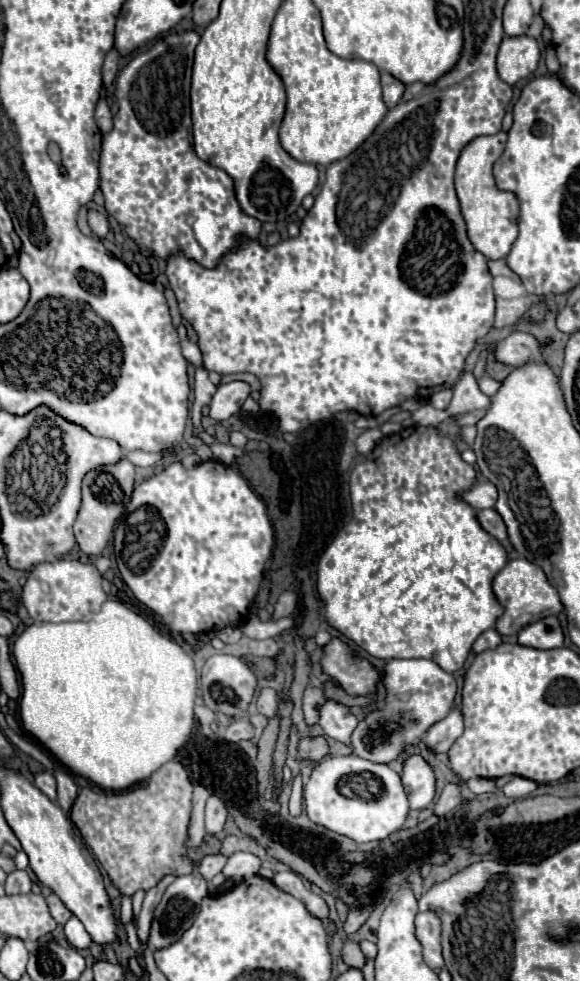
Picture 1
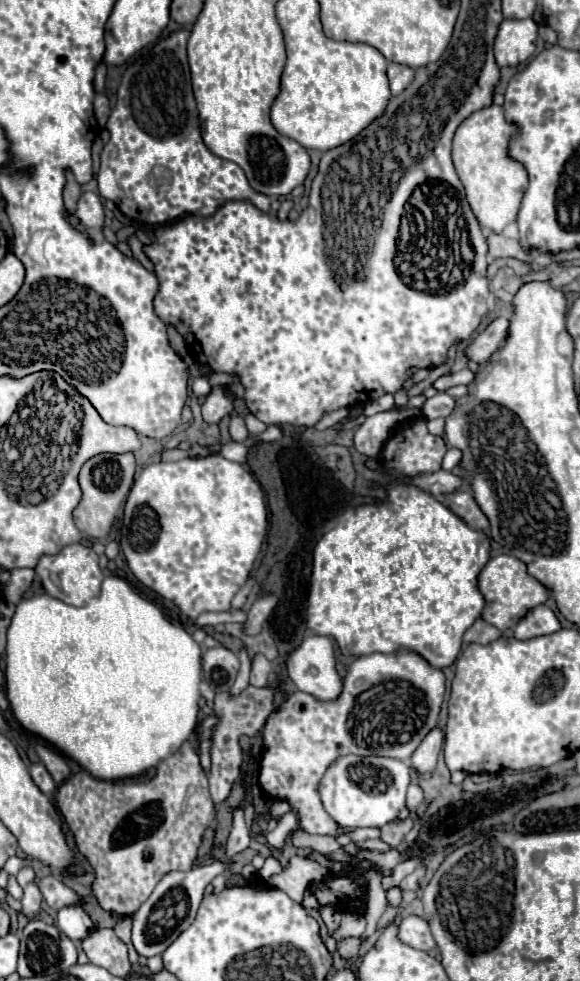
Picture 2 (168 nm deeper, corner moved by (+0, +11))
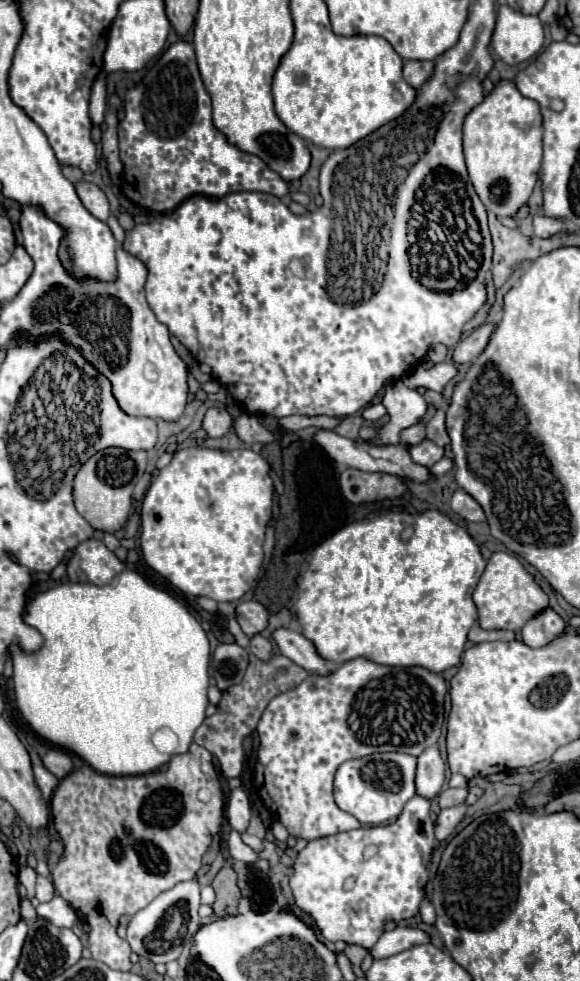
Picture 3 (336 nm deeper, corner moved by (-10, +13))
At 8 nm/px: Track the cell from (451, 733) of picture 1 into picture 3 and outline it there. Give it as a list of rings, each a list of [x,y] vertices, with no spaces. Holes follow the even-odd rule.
[[[438,745],[422,751],[422,755],[418,757],[418,771],[416,771],[416,793],[428,799],[438,795],[444,783],[444,771],[446,765]]]

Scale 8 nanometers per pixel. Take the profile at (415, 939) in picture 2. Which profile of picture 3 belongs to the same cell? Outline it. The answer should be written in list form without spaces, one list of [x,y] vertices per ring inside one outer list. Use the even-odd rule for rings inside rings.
[[[396,927],[394,931],[388,931],[378,939],[378,943],[372,947],[372,957],[390,957],[422,943],[430,943],[430,935],[420,927]]]

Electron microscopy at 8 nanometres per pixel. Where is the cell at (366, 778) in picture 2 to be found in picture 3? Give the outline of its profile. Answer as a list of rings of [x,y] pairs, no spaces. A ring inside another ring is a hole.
[[[374,753],[368,757],[346,761],[334,777],[336,805],[354,815],[362,825],[382,825],[396,819],[406,801],[416,795],[414,787],[416,757],[406,753]]]

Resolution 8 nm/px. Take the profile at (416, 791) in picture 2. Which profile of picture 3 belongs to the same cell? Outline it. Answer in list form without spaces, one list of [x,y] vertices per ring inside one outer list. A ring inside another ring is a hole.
[[[414,795],[404,807],[402,815],[394,825],[386,827],[364,827],[346,833],[336,833],[330,837],[310,841],[296,857],[294,873],[290,875],[290,889],[294,893],[294,905],[308,911],[316,927],[328,941],[346,941],[370,949],[378,937],[384,933],[384,923],[388,919],[402,921],[418,913],[418,905],[428,883],[430,853],[434,847],[434,823],[430,819],[430,799]]]

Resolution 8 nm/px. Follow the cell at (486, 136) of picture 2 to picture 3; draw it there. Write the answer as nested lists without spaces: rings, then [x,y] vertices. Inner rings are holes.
[[[512,81],[496,83],[496,89],[464,119],[464,157],[470,181],[484,207],[498,217],[514,217],[528,203],[542,163],[542,121],[536,101],[522,97]]]

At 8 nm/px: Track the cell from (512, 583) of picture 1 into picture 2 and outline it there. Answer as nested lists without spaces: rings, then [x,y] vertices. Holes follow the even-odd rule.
[[[514,555],[492,557],[478,575],[478,589],[484,597],[482,619],[500,631],[514,627],[530,609],[542,605],[550,595],[548,589],[540,581],[536,581],[532,575],[528,575],[526,565],[520,559],[516,559]]]

